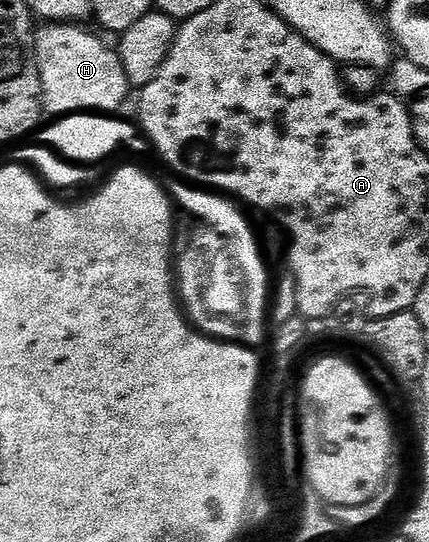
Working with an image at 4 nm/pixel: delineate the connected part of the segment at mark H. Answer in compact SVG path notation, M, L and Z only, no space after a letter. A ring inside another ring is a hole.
M50 22L45 26L39 27L36 32L34 41L34 55L38 57L38 73L40 74L40 82L42 83L42 107L50 116L56 112L63 112L66 108L86 108L86 104L94 104L94 108L109 108L112 113L117 113L119 107L126 100L126 95L132 92L132 86L128 82L128 78L124 74L124 66L120 62L117 51L113 47L110 48L97 36L94 32L89 32L86 26L78 22Z

